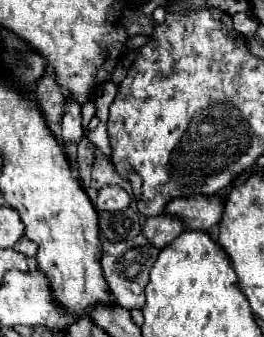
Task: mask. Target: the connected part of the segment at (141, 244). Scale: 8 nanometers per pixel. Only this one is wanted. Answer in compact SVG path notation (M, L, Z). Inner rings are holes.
M138 233L134 239L124 239L118 243L102 237L100 265L104 271L104 279L108 283L108 289L118 305L122 305L130 311L144 307L144 287L148 285L148 275L150 275L154 261L158 259L158 253L160 253L160 249L154 247L142 233Z

